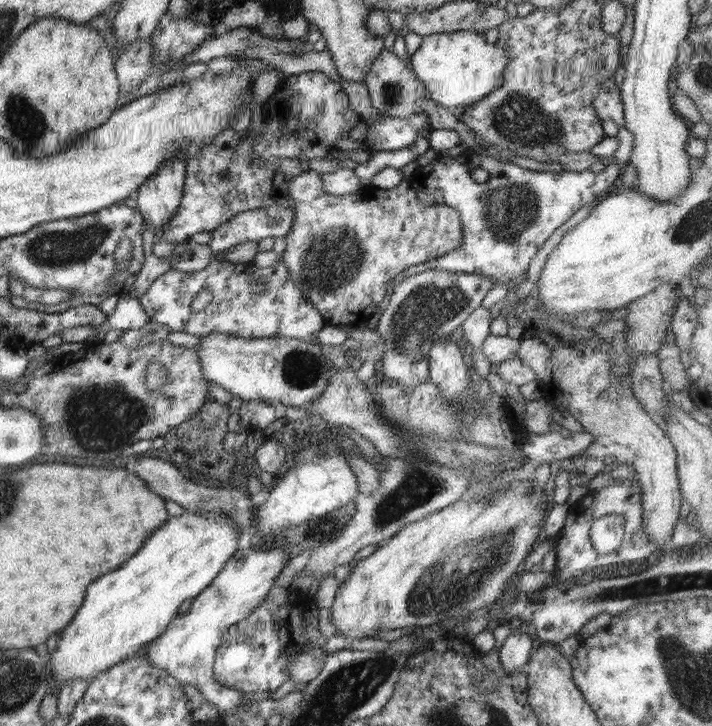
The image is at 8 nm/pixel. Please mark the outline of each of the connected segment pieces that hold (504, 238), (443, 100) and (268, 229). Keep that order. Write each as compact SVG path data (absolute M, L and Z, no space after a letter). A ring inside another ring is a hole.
M625 127L617 135L620 147L616 161L599 172L574 171L534 171L513 163L499 161L494 157L479 155L472 150L464 150L452 157L436 158L426 166L418 166L408 178L409 185L416 191L417 198L424 204L448 205L460 213L463 224L463 243L454 252L412 266L389 280L383 301L364 325L374 328L389 305L394 289L408 276L420 274L424 270L444 270L456 274L474 274L489 278L493 284L502 284L514 289L528 280L528 264L536 256L544 242L556 232L579 208L590 202L604 198L612 184L617 184L634 149L634 136ZM476 168L486 170L489 176L484 183L472 178Z
M459 31L430 34L414 54L407 56L408 66L425 86L427 97L446 108L476 104L501 84L501 73L508 64L508 51L498 44L488 43L484 34Z
M271 206L270 208L260 208L241 212L235 218L231 218L221 224L219 228L215 228L211 233L212 237L208 246L213 250L214 257L222 256L226 250L229 250L237 244L246 242L259 241L265 238L282 238L286 236L290 230L293 221L293 208L278 208Z

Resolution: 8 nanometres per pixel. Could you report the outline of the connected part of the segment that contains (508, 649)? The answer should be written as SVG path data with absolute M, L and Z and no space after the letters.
M510 633L499 648L500 663L508 675L522 672L538 641L532 633Z

